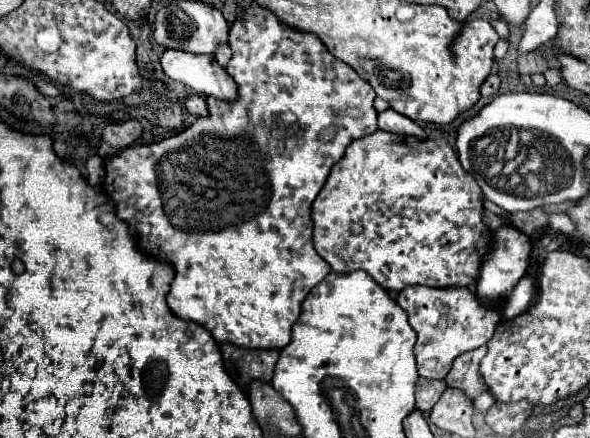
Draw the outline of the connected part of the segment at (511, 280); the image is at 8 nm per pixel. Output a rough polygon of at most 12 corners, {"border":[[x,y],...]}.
{"border":[[493,231],[477,279],[479,299],[507,299],[527,271],[529,237]]}

